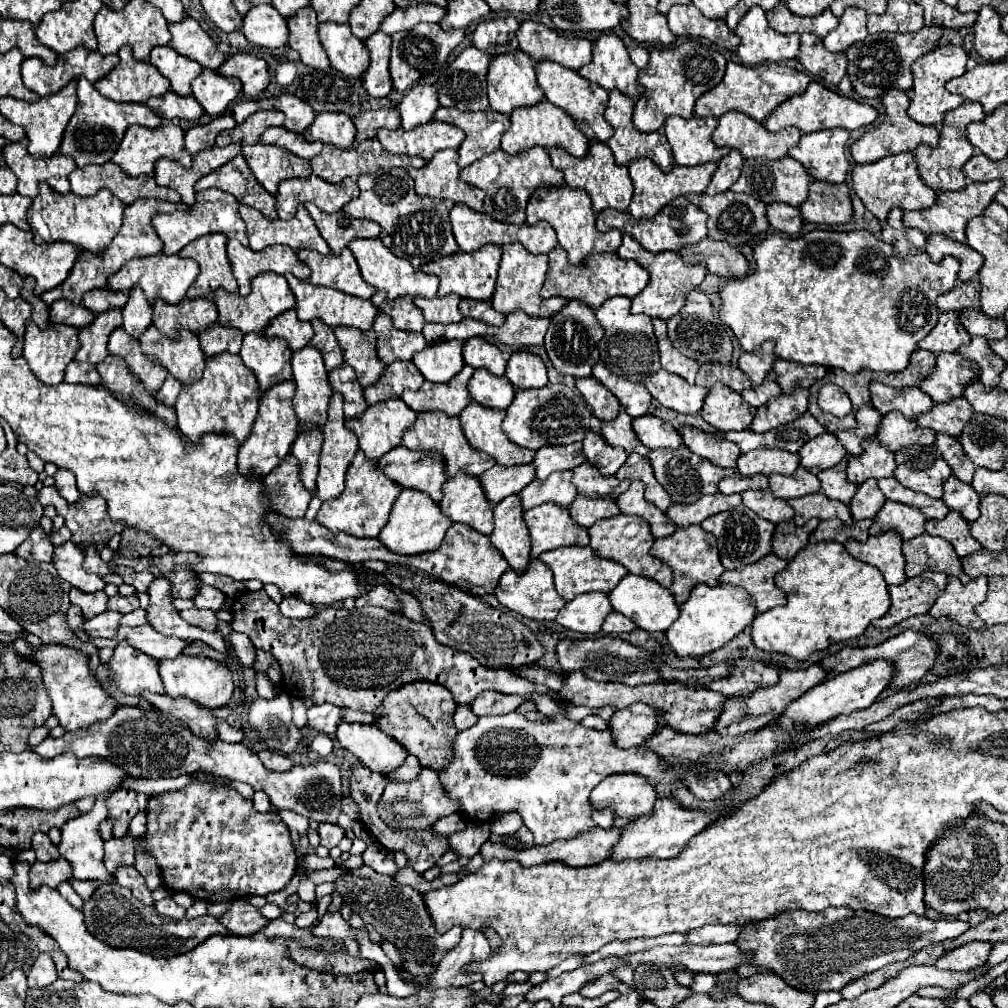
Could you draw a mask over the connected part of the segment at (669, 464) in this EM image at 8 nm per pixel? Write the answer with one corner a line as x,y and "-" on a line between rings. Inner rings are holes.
684,445
678,449
650,451
648,459
650,459
656,481
668,491
668,495
672,497
672,503
694,503
696,499
700,499
700,495
714,495
718,493
718,483
724,477
736,475
736,469
720,469
710,461
698,455
692,455
692,451
688,451

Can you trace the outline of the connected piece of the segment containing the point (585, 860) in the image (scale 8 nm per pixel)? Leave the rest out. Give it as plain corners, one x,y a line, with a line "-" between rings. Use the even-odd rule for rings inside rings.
596,827
590,833
578,835
576,839
556,841
556,843
550,843
550,845
544,845
544,847
530,847
530,849
512,849
512,847
506,847
502,843
486,841
480,847
480,855
482,855
484,861
488,861
488,859
500,859
500,861
514,859
524,867
534,867
534,865
542,865
542,863
556,863
556,861
560,861
568,867
592,867
592,865
596,865
600,861
606,861
610,857
610,849
618,841
618,837
620,837
620,829
608,829
606,831
606,829

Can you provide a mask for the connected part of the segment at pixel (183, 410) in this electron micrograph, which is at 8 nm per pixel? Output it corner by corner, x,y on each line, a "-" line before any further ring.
216,355
214,359
206,361
200,383
194,383
180,391
176,401
178,429
184,437
188,437
190,443
200,443
202,435
206,433
224,433
234,435
236,441
242,445
242,441
252,431
252,423
256,421
260,395
262,393
258,391
258,383
254,375
244,367
240,355

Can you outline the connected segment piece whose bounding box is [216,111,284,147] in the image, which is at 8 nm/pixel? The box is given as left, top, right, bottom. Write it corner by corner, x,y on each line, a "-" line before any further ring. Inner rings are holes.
256,111
250,115
244,123
236,125
234,129
222,131
216,137
218,147
226,147
230,143
246,143
246,145
256,145
268,127
280,127
284,125
284,115
280,111

